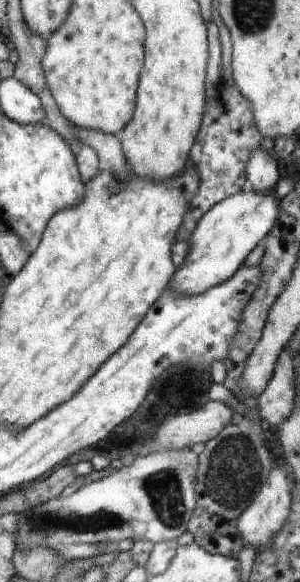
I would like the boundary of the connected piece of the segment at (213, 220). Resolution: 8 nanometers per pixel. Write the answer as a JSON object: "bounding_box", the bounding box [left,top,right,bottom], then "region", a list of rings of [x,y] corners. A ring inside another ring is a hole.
{"bounding_box":[169,188,280,295],"region":[[[247,188],[241,193],[231,195],[223,201],[219,201],[204,217],[197,223],[189,244],[189,254],[180,267],[176,268],[175,275],[169,281],[169,288],[175,289],[183,295],[201,295],[221,283],[228,281],[244,265],[248,255],[257,247],[257,244],[265,238],[271,229],[278,223],[280,201],[277,200],[275,189],[270,192],[257,192]]]}

